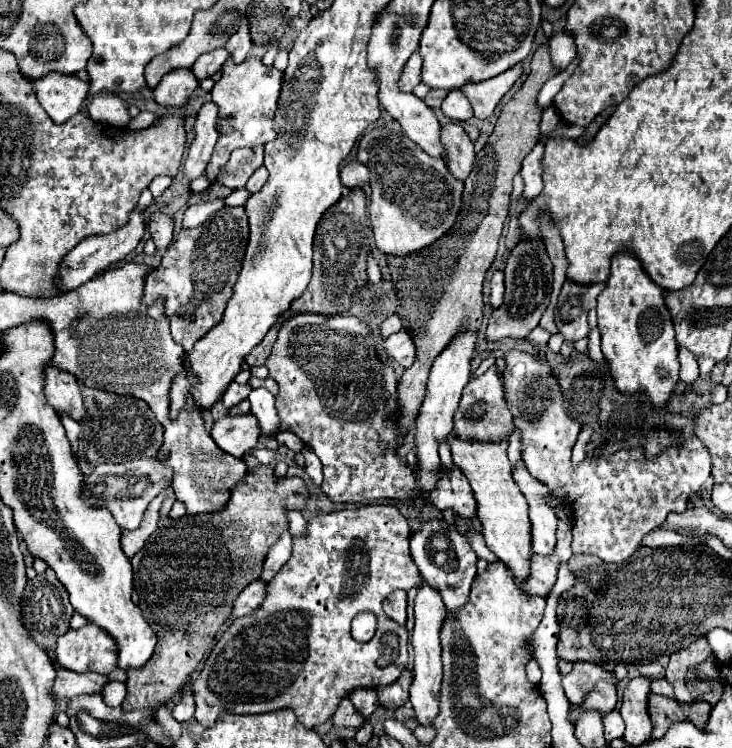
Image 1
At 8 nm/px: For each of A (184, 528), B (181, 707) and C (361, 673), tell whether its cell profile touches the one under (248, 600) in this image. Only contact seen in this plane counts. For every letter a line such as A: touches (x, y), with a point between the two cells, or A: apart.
A: touches (236, 597)
B: apart
C: touches (261, 601)

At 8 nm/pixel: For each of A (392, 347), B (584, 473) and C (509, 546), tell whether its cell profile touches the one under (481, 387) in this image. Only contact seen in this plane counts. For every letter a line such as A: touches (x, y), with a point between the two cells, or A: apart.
A: apart
B: touches (506, 405)
C: touches (477, 439)

